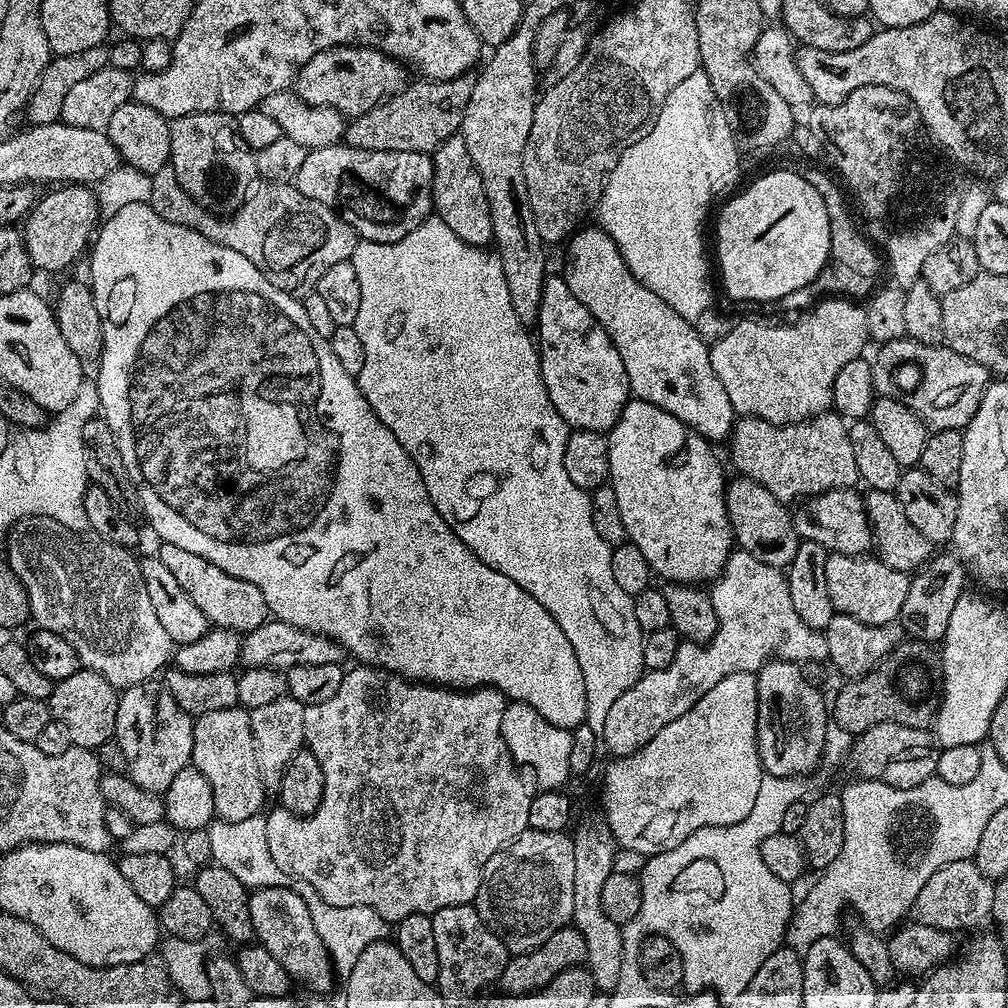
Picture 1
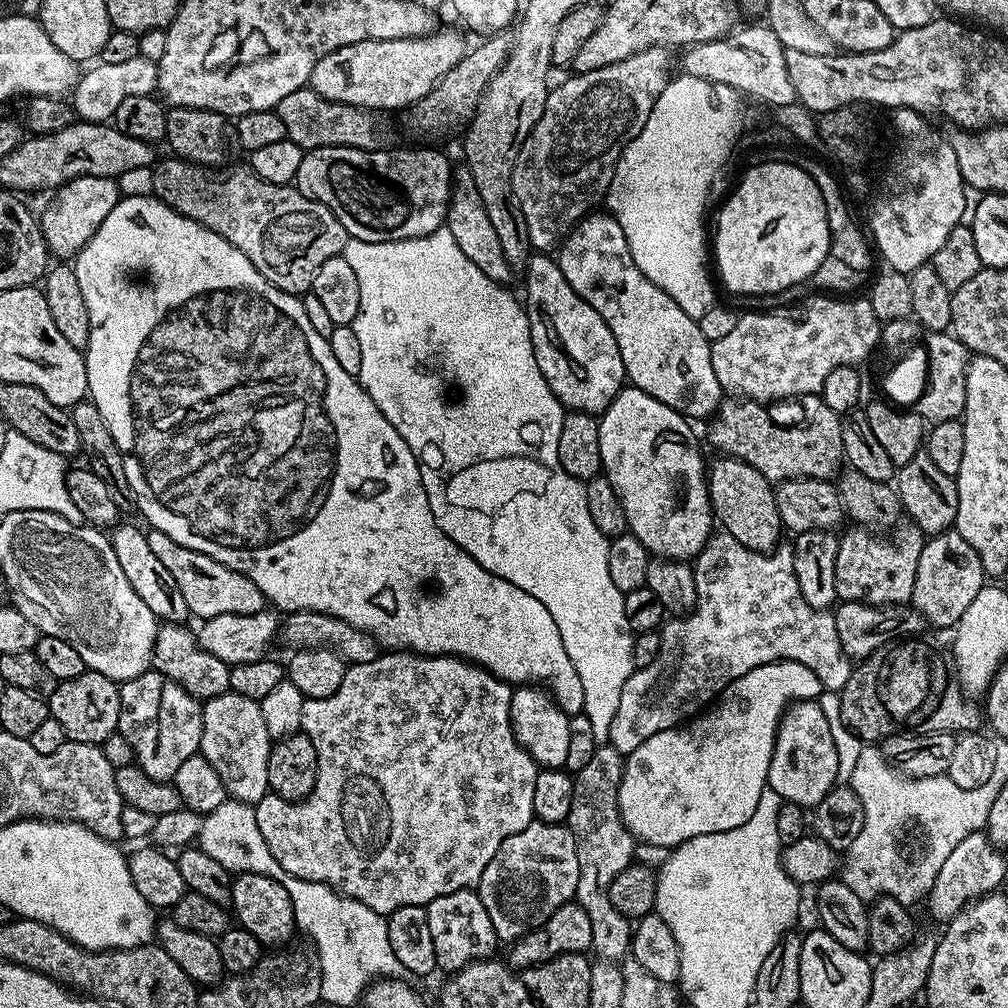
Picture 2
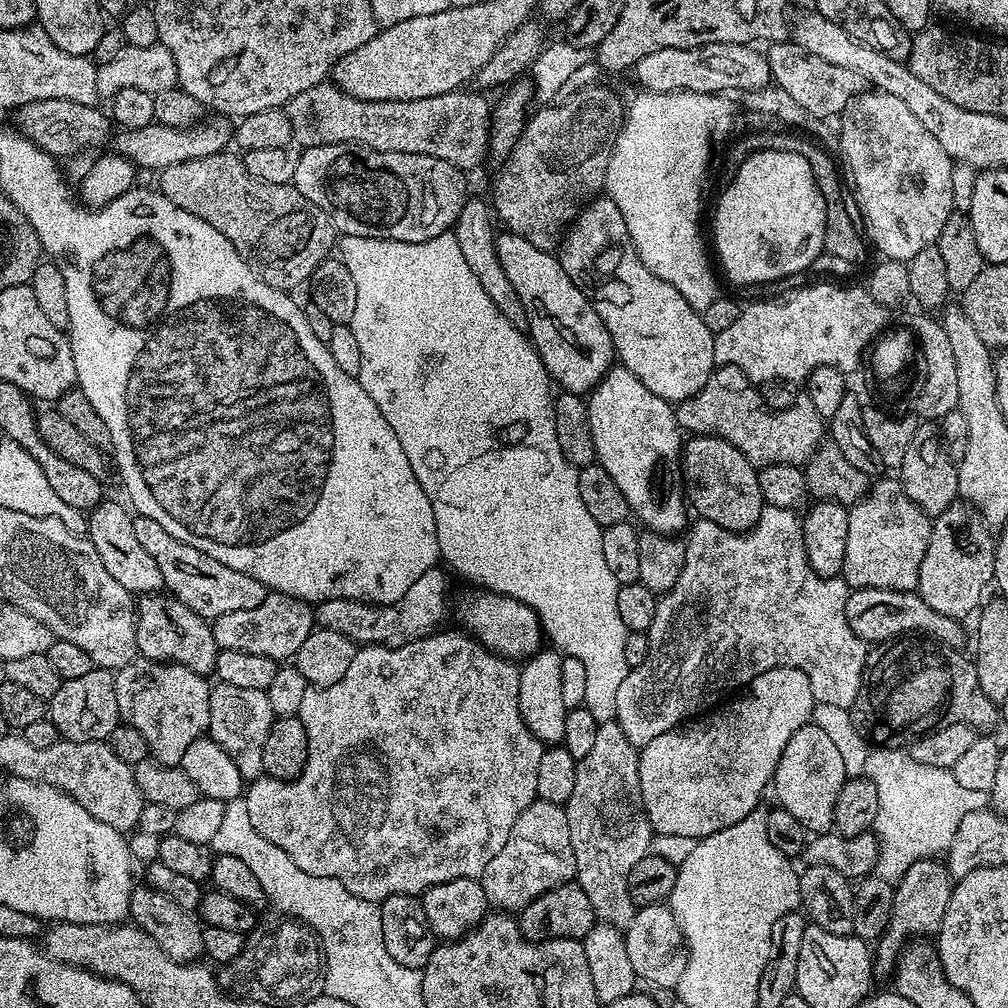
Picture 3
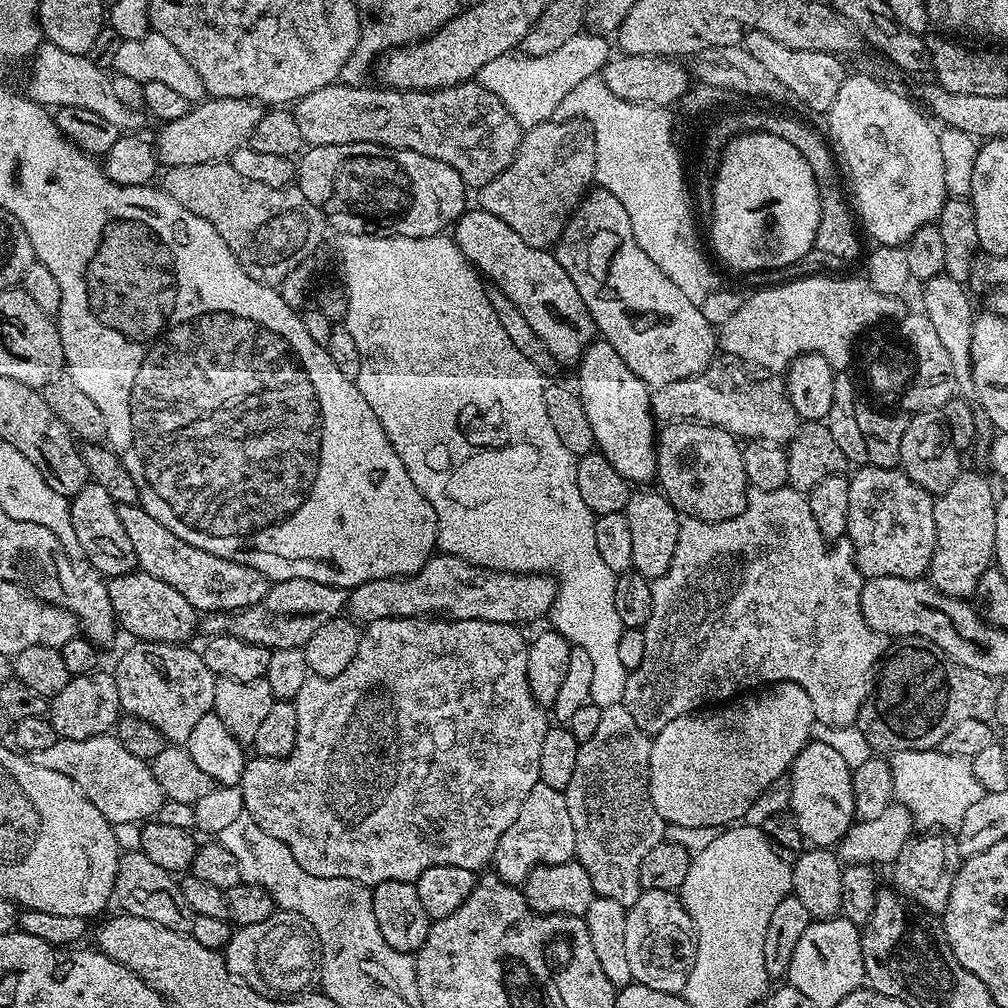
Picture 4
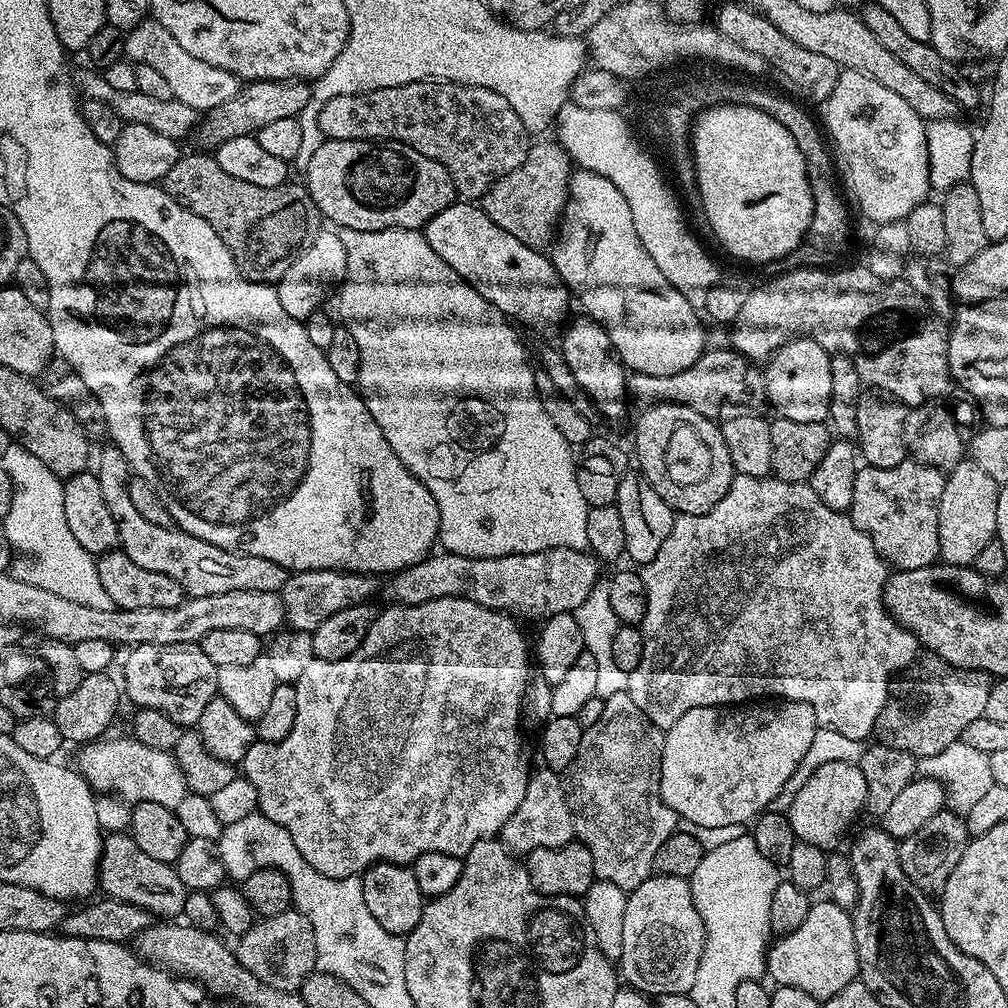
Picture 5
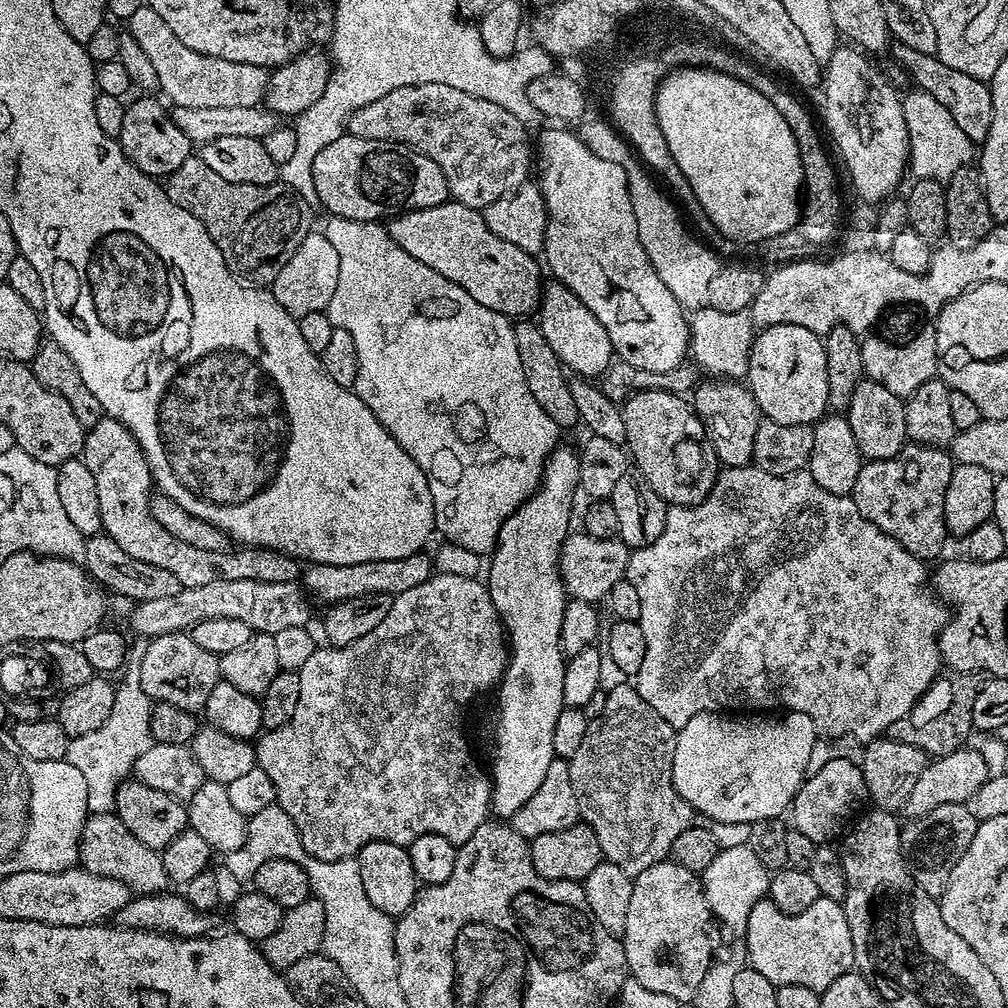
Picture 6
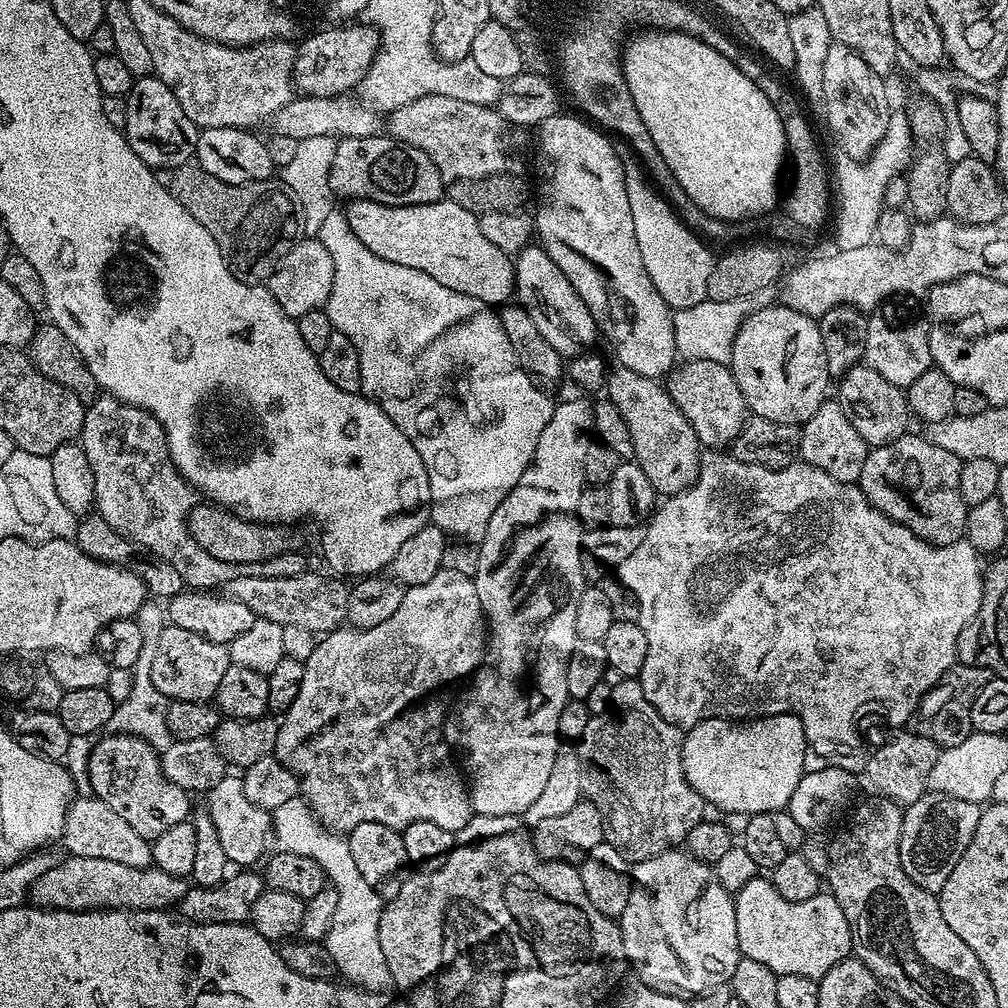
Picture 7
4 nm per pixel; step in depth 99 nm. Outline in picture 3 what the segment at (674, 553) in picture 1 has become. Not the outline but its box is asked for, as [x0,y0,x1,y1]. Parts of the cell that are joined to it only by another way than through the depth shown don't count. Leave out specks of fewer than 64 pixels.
[587,366,690,534]

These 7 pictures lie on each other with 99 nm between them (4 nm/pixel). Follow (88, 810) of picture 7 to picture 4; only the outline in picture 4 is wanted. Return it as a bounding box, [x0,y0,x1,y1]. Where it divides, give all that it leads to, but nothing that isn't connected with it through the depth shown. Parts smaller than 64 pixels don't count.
[114,851,194,932]

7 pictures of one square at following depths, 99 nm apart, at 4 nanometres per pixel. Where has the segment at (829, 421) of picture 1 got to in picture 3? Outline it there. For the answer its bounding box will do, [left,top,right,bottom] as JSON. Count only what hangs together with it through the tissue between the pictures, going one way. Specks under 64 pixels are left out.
[675,370,826,466]

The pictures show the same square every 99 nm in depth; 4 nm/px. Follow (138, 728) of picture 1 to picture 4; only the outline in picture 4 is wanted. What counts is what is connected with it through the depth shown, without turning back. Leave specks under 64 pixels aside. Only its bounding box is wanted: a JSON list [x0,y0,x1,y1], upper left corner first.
[114,642,217,746]

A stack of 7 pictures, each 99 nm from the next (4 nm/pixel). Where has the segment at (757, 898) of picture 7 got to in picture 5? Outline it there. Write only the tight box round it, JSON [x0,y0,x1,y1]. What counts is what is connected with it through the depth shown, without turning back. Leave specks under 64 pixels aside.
[766,898,858,1002]

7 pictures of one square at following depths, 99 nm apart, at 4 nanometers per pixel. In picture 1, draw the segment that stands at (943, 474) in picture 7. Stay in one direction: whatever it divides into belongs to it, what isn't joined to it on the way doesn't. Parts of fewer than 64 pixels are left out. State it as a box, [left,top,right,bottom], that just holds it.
[826,552,909,626]

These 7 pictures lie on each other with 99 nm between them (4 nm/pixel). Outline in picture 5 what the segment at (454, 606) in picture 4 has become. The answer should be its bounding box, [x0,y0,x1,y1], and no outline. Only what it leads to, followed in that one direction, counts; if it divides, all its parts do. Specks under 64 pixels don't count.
[389,546,601,621]

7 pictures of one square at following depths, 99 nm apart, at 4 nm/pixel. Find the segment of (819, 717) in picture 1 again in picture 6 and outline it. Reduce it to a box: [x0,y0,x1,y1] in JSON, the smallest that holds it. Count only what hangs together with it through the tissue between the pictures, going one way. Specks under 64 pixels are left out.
[790,758,868,845]

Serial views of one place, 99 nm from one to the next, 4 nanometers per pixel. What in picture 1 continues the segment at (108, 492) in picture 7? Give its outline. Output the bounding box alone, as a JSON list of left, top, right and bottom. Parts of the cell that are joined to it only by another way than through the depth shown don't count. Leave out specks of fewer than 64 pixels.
[159,543,269,634]

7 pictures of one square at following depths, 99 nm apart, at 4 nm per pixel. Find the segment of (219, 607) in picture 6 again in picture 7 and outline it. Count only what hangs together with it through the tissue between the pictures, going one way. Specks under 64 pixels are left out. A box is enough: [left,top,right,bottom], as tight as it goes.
[226,570,349,634]

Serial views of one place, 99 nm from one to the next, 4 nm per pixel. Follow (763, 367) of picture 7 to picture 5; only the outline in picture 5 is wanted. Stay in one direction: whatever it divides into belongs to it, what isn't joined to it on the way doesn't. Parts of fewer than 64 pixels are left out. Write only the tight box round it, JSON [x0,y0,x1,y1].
[762,338,832,423]

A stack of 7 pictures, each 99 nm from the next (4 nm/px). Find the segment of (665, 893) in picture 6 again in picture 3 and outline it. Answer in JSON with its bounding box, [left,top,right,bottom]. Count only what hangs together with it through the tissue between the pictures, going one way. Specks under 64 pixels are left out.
[623,903,688,989]

